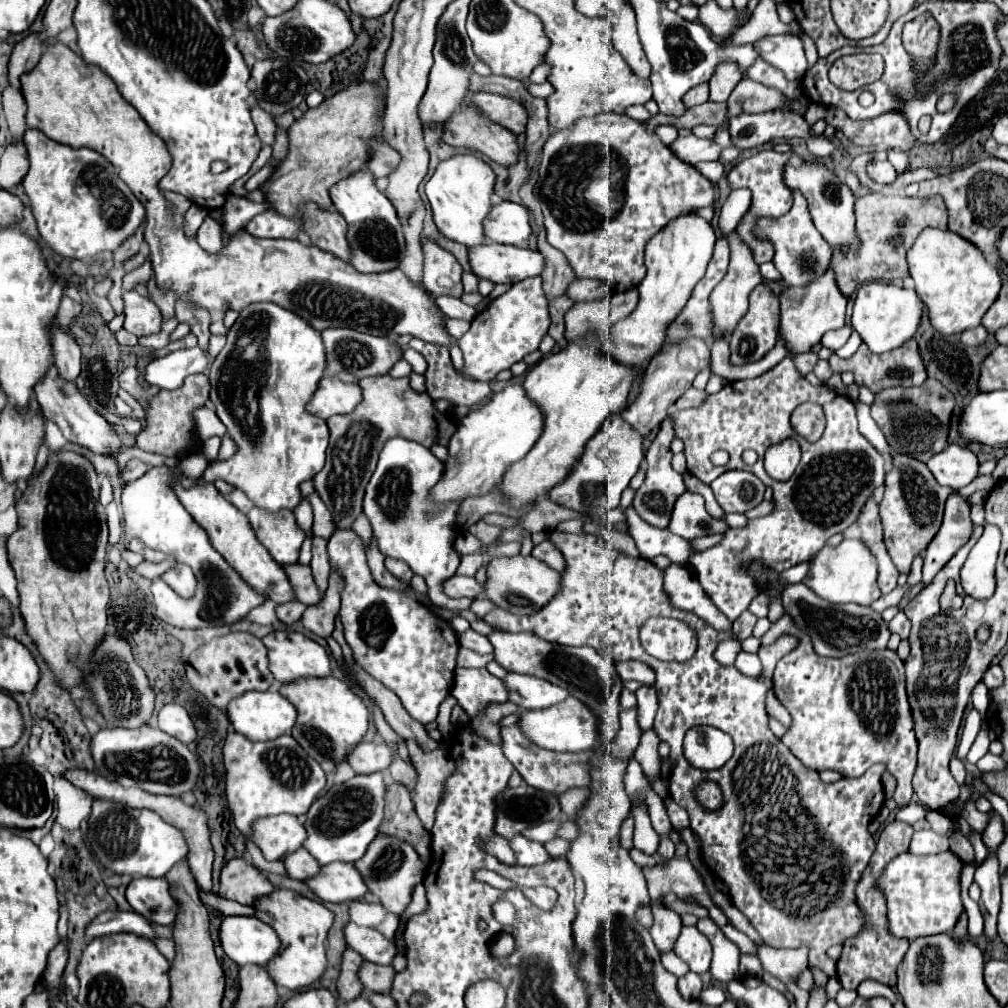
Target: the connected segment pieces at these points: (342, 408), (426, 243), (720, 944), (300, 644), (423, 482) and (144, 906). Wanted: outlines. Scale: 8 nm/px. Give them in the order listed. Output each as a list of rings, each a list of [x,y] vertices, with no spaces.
[[[322,377],[316,393],[308,401],[308,413],[320,419],[330,419],[332,415],[352,413],[360,401],[360,385],[342,383],[338,377]]]
[[[432,239],[422,241],[422,253],[424,253],[424,275],[422,275],[424,289],[432,297],[438,297],[438,295],[460,297],[462,267],[458,259],[450,251],[434,243]]]
[[[710,917],[698,919],[696,927],[710,939],[712,949],[714,949],[714,957],[710,963],[712,981],[726,985],[728,981],[736,979],[738,977],[738,957],[740,957],[738,947],[734,947],[732,943],[726,943],[726,939],[722,937],[722,929],[718,929]]]
[[[274,631],[262,643],[268,649],[270,671],[280,683],[294,683],[306,677],[330,675],[330,659],[322,645],[302,633]]]
[[[392,437],[384,443],[378,459],[378,467],[366,487],[364,515],[370,519],[378,549],[384,557],[400,559],[408,567],[426,579],[428,597],[434,605],[444,609],[468,609],[470,599],[446,597],[442,585],[452,577],[460,565],[460,555],[454,551],[454,539],[458,537],[458,509],[462,501],[434,501],[430,489],[442,479],[444,465],[430,449],[416,441]]]
[[[136,877],[126,889],[126,899],[134,911],[144,915],[150,923],[172,925],[178,915],[176,897],[172,897],[172,885],[162,877]]]

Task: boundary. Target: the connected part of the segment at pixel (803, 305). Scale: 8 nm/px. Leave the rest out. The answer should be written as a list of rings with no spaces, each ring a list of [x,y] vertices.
[[[828,269],[822,277],[808,283],[806,287],[788,287],[780,293],[780,337],[790,353],[790,357],[808,353],[814,345],[820,343],[822,335],[830,329],[844,327],[846,297],[838,291],[834,273]]]

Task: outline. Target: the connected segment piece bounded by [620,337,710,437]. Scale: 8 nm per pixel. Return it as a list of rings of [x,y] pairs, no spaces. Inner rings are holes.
[[[690,337],[678,345],[670,345],[664,353],[660,353],[656,359],[650,361],[636,399],[620,413],[622,421],[626,421],[632,429],[636,429],[640,437],[646,437],[668,417],[668,407],[674,405],[676,399],[692,387],[694,377],[704,369],[710,369],[710,347],[702,339]]]

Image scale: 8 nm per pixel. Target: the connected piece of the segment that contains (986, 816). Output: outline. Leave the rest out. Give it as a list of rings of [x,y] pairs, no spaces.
[[[970,802],[964,805],[962,817],[964,817],[972,827],[974,827],[974,830],[984,831],[984,829],[986,829],[986,825],[988,825],[988,821],[990,821],[990,813],[994,813],[994,809],[992,809],[992,811],[988,811],[988,813],[980,813],[980,811],[976,809],[975,804]]]

